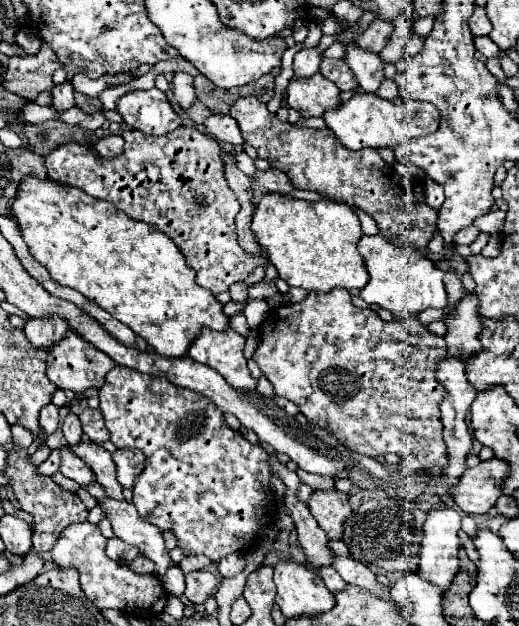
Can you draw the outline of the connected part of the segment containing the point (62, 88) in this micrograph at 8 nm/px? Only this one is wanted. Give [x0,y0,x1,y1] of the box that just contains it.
[52,81,74,111]

